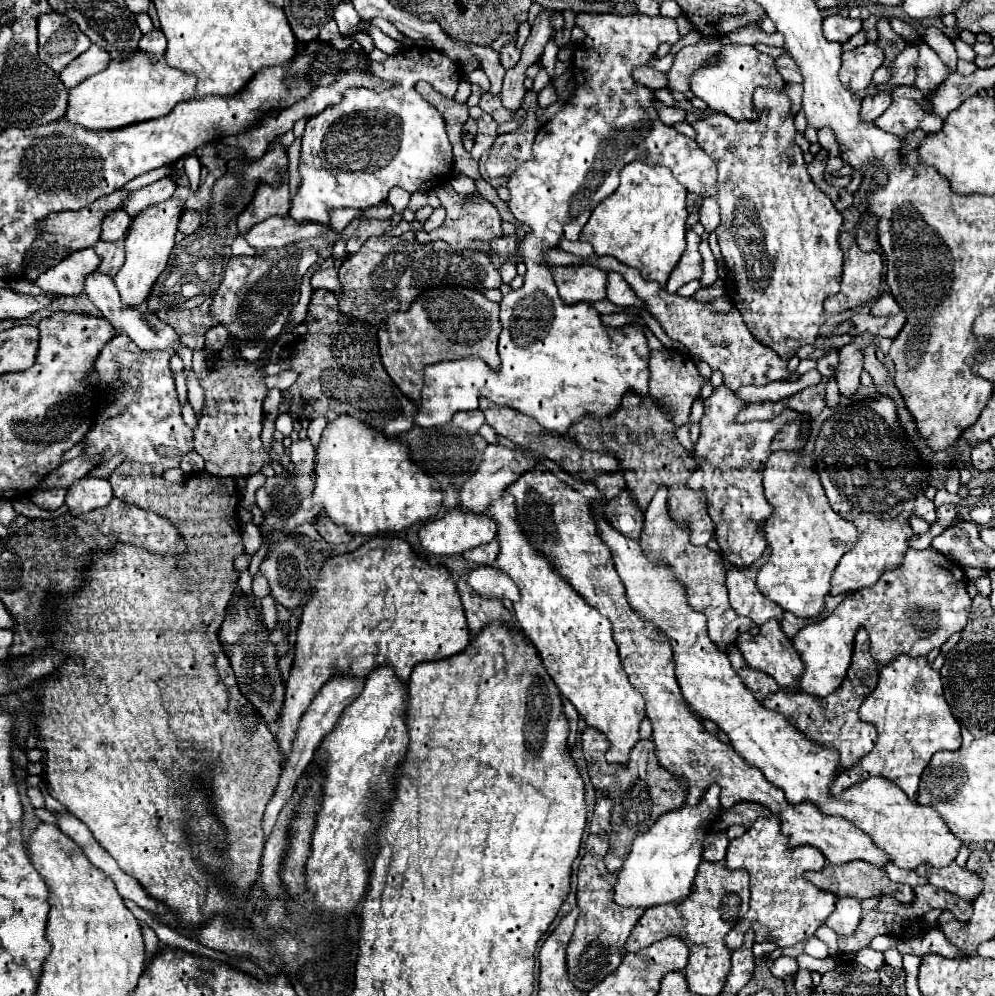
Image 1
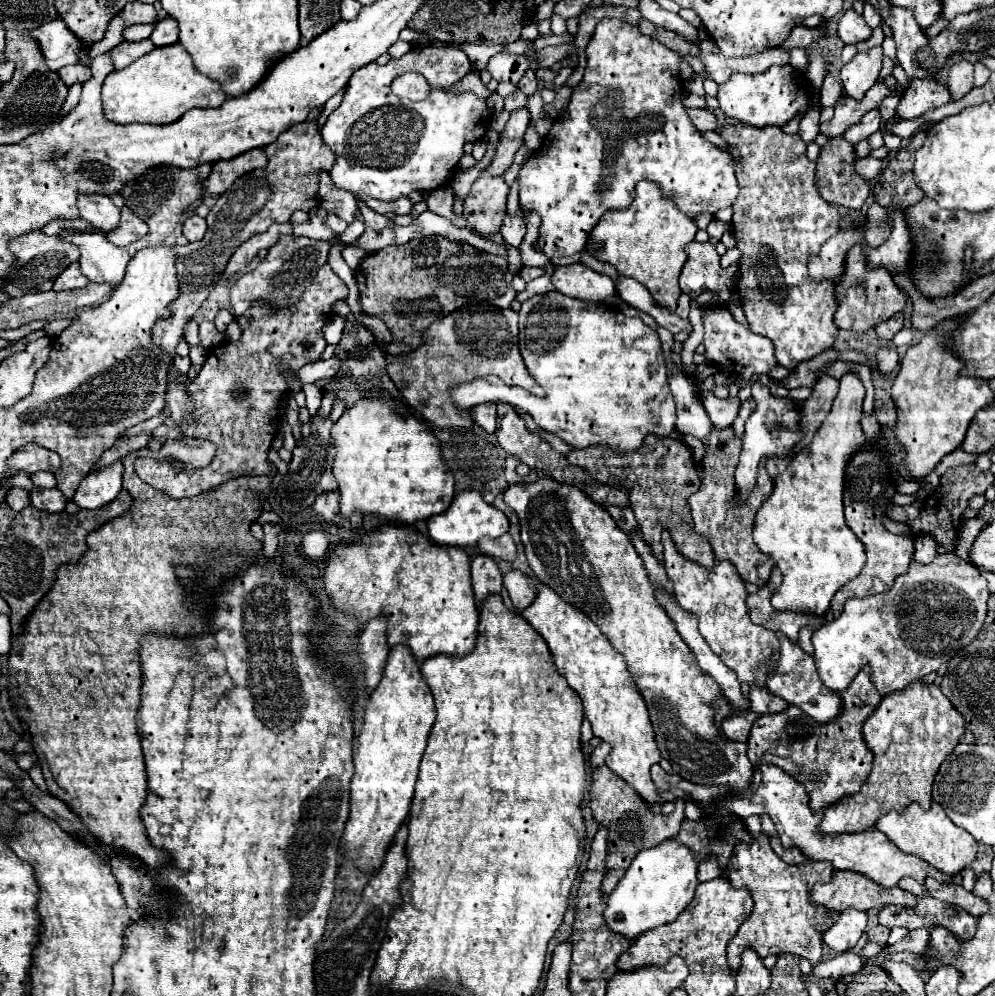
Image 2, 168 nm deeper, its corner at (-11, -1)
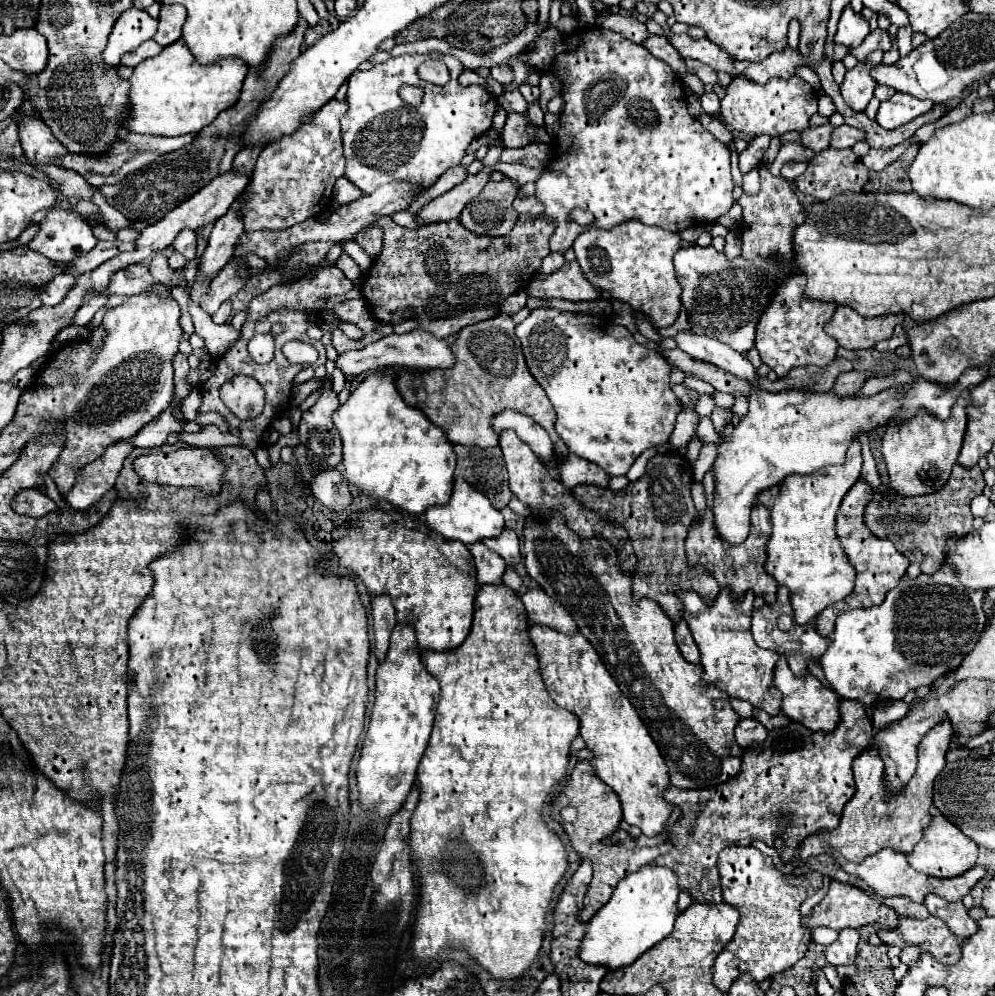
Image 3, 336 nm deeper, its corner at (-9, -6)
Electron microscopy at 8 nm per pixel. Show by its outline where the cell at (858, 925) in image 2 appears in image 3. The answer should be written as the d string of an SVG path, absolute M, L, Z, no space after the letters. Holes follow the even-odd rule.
M842 929L838 939L826 947L826 959L832 965L852 965L858 955L858 929Z

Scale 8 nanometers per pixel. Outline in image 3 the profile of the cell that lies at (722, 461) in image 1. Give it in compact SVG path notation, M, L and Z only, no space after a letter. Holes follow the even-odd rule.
M714 467L704 475L704 487L706 487L706 511L704 515L692 523L692 527L688 529L688 537L686 537L686 557L690 561L690 565L704 565L714 579L720 583L720 587L730 587L734 595L742 595L748 589L752 589L756 595L764 597L764 601L768 605L772 605L776 601L776 589L778 583L774 581L774 577L770 577L764 571L764 549L766 549L766 537L770 537L770 517L768 517L768 509L762 503L756 503L752 507L752 525L750 525L750 535L748 539L740 545L740 547L732 547L728 541L724 541L720 537L720 533L716 531L714 525L714 513L712 513L712 503L714 503Z

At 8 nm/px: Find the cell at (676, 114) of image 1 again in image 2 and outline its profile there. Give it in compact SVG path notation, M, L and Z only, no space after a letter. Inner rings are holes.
M702 108L702 110L688 110L694 126L700 130L700 132L708 132L708 130L716 130L718 128L718 118L714 116L712 110L708 108Z

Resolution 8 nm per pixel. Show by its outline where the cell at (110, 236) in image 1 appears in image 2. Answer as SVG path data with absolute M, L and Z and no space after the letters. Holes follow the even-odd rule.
M80 194L78 200L80 216L88 222L92 222L98 230L110 232L120 222L120 210L110 202L110 198L104 194Z

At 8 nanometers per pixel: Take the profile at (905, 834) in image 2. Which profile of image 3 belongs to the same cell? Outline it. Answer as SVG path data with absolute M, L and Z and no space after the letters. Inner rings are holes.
M932 805L930 808L932 821L930 825L924 829L922 839L916 843L916 847L906 853L908 863L916 869L922 871L926 875L934 875L934 877L956 877L962 875L964 871L968 871L970 867L976 865L978 859L978 845L974 841L970 841L960 829L956 829L948 819L938 817L941 814L938 809Z

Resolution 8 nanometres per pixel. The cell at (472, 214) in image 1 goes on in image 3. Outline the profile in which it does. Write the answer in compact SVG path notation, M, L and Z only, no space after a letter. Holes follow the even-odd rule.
M504 179L504 181L500 181L500 183L490 181L490 183L482 189L482 193L480 193L478 197L474 197L474 199L466 205L466 209L464 209L462 215L460 215L460 223L462 223L466 229L470 229L472 233L476 233L476 235L502 237L502 235L510 233L512 227L514 227L514 223L516 223L516 219L518 219L518 215L516 215L514 209L512 209L512 201L514 201L514 197L516 197L516 191L518 191L518 185L516 185L514 181L510 181L510 179Z

